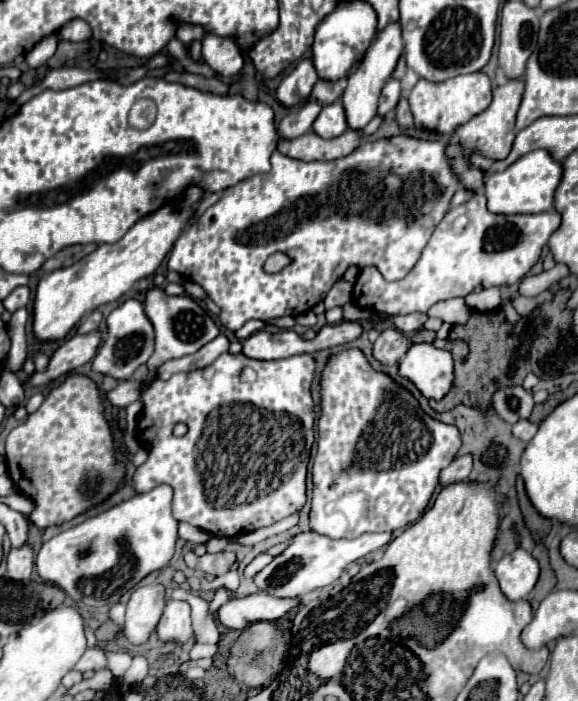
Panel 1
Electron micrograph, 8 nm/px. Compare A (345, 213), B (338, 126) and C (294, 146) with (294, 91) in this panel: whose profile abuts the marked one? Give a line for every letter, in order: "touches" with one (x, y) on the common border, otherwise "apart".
A: apart
B: apart
C: apart

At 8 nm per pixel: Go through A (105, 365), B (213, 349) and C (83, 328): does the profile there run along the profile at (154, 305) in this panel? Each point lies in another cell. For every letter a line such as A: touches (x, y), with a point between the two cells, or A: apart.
A: touches (153, 330)
B: touches (190, 353)
C: apart

